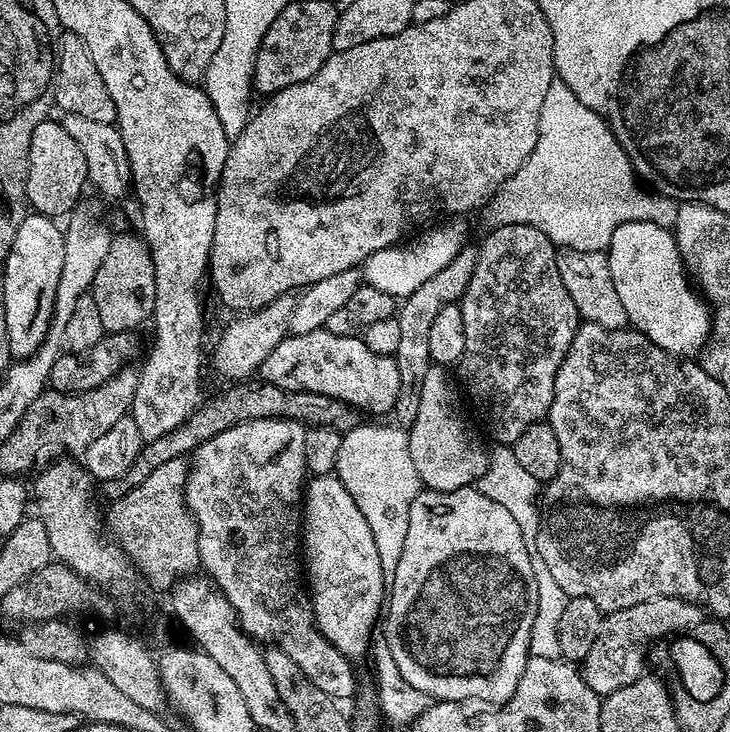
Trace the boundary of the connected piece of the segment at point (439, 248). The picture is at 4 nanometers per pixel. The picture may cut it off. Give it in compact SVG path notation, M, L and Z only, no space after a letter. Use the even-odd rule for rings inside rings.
M460 214L441 219L416 234L421 236L413 235L407 242L391 244L389 248L370 254L362 265L363 283L374 286L374 290L383 290L386 294L397 298L414 294L414 290L418 290L422 282L434 278L438 270L450 266L450 262L454 262L454 258L458 258L460 251L469 243L468 224L464 220L467 219Z

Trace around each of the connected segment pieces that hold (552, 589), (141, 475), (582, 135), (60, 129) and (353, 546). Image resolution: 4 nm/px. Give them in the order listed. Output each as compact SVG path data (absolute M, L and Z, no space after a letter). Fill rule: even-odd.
M496 450L488 457L486 474L478 481L478 487L486 498L498 502L518 522L518 530L522 530L522 542L526 542L526 554L530 554L534 566L534 582L538 582L538 610L534 614L534 626L530 630L531 655L538 658L561 659L560 647L558 646L558 621L566 611L568 595L558 581L550 575L550 569L546 562L542 562L542 554L538 554L538 530L540 529L540 499L542 496L541 481L534 477L518 463L518 458L510 450Z
M249 378L243 382L232 382L227 385L228 393L217 400L205 399L184 422L170 434L162 438L147 441L141 447L138 458L134 458L134 466L122 474L122 478L110 478L103 481L105 501L111 502L122 498L134 486L139 486L145 478L158 466L165 462L174 462L174 458L188 458L202 442L210 442L222 430L230 430L247 420L262 418L283 418L303 424L305 429L326 426L338 430L341 434L354 430L362 423L362 414L354 406L346 402L338 402L338 398L330 398L330 394L314 394L302 390L282 390L278 386L267 383L259 378Z
M553 78L542 102L542 114L538 118L538 142L530 158L526 158L522 167L492 195L482 209L482 215L492 228L500 228L504 224L534 226L534 230L542 230L542 234L546 234L546 238L550 238L557 249L604 252L614 230L626 222L654 222L654 226L675 229L680 204L668 196L648 196L647 191L649 189L638 179L636 169L622 150L618 138L614 138L607 122L594 114L590 106L578 102L578 94L574 94L566 82Z
M49 118L34 126L34 138L30 138L30 158L26 174L27 207L41 216L67 217L77 207L75 204L79 202L87 184L86 158L82 158L82 150L78 150L74 138L66 134L63 123L59 119Z
M334 474L315 476L305 487L302 505L302 568L306 573L306 588L310 593L312 613L316 619L318 630L343 656L357 658L356 656L362 655L372 640L372 631L375 628L377 631L378 621L381 619L382 609L386 604L386 570L380 561L378 545L374 543L374 534L370 534L370 525L366 522L366 518L362 518L362 510L358 510L354 498L350 498L350 490L346 490L346 486L342 485Z

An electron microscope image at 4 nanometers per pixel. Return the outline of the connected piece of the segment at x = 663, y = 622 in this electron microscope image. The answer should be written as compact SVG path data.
M648 596L646 602L637 602L635 606L626 606L617 612L607 613L600 627L600 633L590 654L582 662L582 675L586 686L603 698L622 686L630 686L640 676L645 675L644 659L648 656L648 647L663 636L675 638L694 630L706 619L705 609L694 602L669 596Z

